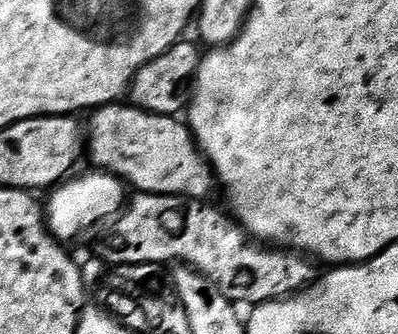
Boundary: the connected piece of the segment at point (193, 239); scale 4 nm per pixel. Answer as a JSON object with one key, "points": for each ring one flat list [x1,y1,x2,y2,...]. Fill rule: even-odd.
{"points":[[141,192,135,193,133,198,129,205,117,215,118,227,115,228,114,234,108,235,98,246,98,254,107,262,107,267,174,262,173,264,188,266,191,270,203,274,229,302,235,304,250,302,251,307,291,297,298,291,314,285,316,281,315,263,309,257,291,252,286,248,267,248,251,240,246,231,227,213,221,214,216,207,206,206,210,204,205,201,197,198,179,198,176,194,143,194]]}

